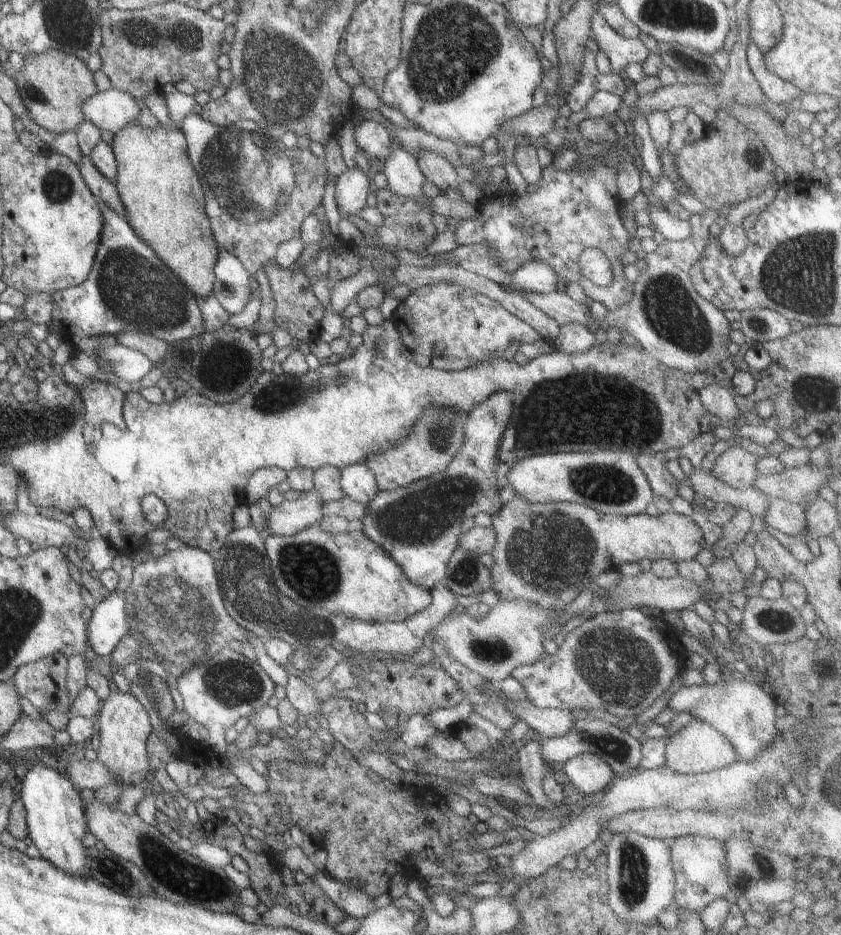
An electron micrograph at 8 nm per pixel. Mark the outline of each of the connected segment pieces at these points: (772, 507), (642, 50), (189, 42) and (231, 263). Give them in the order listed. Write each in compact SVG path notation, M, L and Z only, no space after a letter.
M777 497L769 498L769 506L762 519L767 526L787 536L799 536L807 528L804 511L800 504L790 503L786 499Z
M593 14L590 18L590 38L609 60L611 73L620 75L622 69L629 63L642 63L649 52L647 48L635 38L625 38L617 34L613 29L602 25L602 16Z
M165 1L158 5L149 5L142 9L116 9L112 7L106 10L100 10L99 26L101 44L97 50L101 66L99 70L109 79L109 86L112 89L129 93L129 96L136 100L139 110L138 113L130 120L130 124L147 129L154 129L160 124L149 109L145 106L145 96L147 94L157 94L171 88L180 80L187 80L196 91L209 91L212 86L218 82L217 68L215 59L220 53L219 45L223 40L223 30L227 25L235 23L238 14L238 6L235 5L232 11L224 11L221 19L210 17L205 11L200 11L184 4Z
M219 249L214 261L212 296L227 314L242 311L249 301L248 272L236 256Z

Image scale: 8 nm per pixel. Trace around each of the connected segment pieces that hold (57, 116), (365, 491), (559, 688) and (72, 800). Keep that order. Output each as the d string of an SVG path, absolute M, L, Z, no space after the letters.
M47 49L37 54L25 55L21 67L13 72L13 75L17 92L26 113L29 114L29 118L39 128L57 134L67 132L68 130L73 131L77 128L78 124L83 121L81 103L96 91L92 72L85 67L85 62L79 60L76 56L65 54L65 52L55 49Z
M363 463L344 466L339 471L343 496L361 504L368 502L379 492L373 473Z
M635 607L599 611L559 638L556 652L543 652L529 664L516 666L510 676L523 687L521 698L534 707L603 710L620 718L638 716L667 689L674 674L682 669L687 654L681 648L676 633L662 618L645 616Z
M36 764L19 779L16 798L24 808L29 840L34 844L42 859L50 862L64 873L78 877L90 877L89 857L85 853L86 845L82 843L88 833L79 790L63 774L53 768Z

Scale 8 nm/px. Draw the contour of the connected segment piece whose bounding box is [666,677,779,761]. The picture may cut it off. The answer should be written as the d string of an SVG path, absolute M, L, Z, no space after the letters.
M729 677L721 678L712 685L702 682L701 685L682 687L670 696L666 707L672 716L677 716L683 710L693 719L711 725L730 742L736 752L736 761L750 761L759 747L768 745L775 735L779 735L773 725L776 718L774 704L771 689L765 683L749 683Z

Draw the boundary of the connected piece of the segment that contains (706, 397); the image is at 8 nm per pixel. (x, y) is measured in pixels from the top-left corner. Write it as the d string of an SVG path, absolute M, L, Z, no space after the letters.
M719 383L703 387L698 395L703 408L713 416L717 416L722 423L728 425L729 422L740 416L739 408L733 402L731 393Z

